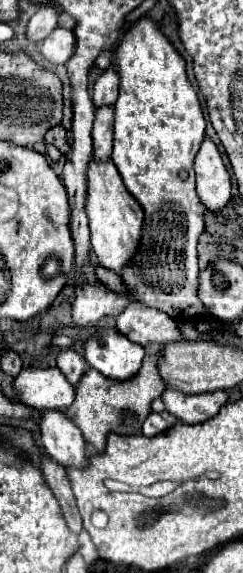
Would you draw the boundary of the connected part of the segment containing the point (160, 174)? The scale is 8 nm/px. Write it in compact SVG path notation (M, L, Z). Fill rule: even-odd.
M142 17L138 19L124 35L122 43L112 55L112 63L120 75L120 97L116 101L116 119L114 119L114 153L112 161L118 167L126 189L132 197L142 205L146 221L142 231L142 245L132 263L122 271L122 281L128 285L130 297L120 297L104 285L82 285L76 289L76 297L72 301L72 317L78 327L94 325L104 315L120 315L126 309L130 299L138 299L148 307L156 307L166 311L176 321L190 321L190 309L196 309L198 315L208 315L208 309L202 305L198 297L198 237L204 231L204 215L206 205L200 201L194 187L194 157L204 139L206 119L200 107L200 99L186 75L186 61L174 49L170 39L158 29L154 19Z

